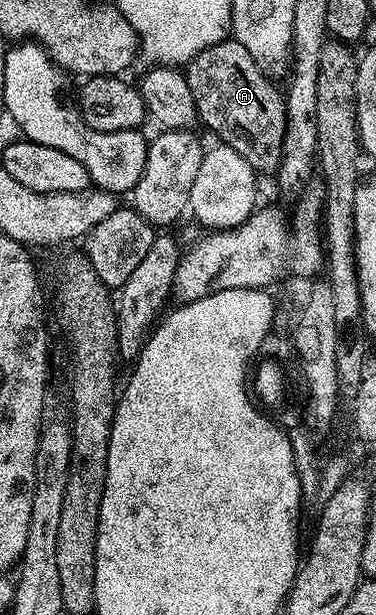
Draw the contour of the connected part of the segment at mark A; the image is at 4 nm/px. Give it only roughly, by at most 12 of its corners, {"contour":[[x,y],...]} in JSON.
{"contour":[[246,46],[186,65],[196,115],[258,174],[275,173],[284,92]]}

